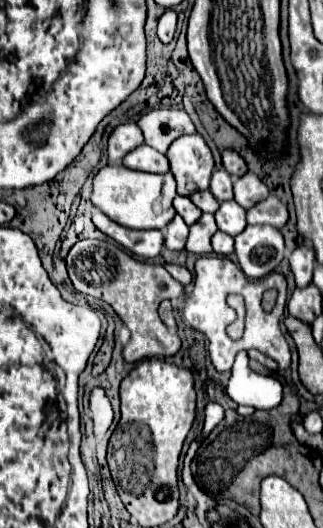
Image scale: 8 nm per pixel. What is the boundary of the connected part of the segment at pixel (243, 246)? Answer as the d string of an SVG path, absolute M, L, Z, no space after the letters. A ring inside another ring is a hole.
M247 226L235 236L235 254L249 278L263 278L283 260L283 236L271 226Z

